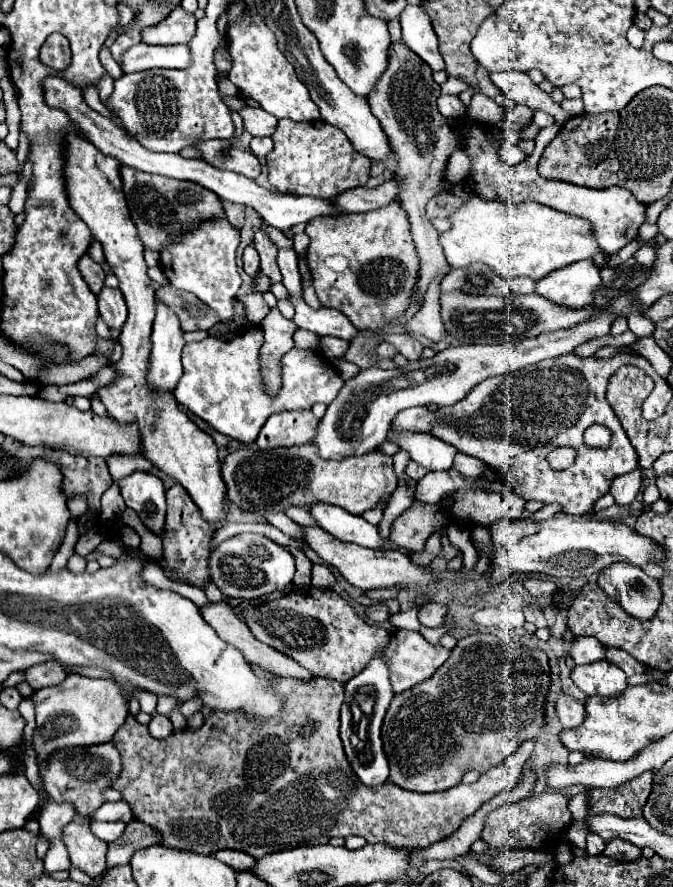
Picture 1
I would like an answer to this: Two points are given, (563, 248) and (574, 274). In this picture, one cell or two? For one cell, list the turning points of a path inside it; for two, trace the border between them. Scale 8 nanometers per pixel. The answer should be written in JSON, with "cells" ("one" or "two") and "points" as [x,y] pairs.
{"cells":"two","points":[[536,282],[557,269],[562,269],[584,260],[589,260],[598,268],[602,268]]}

